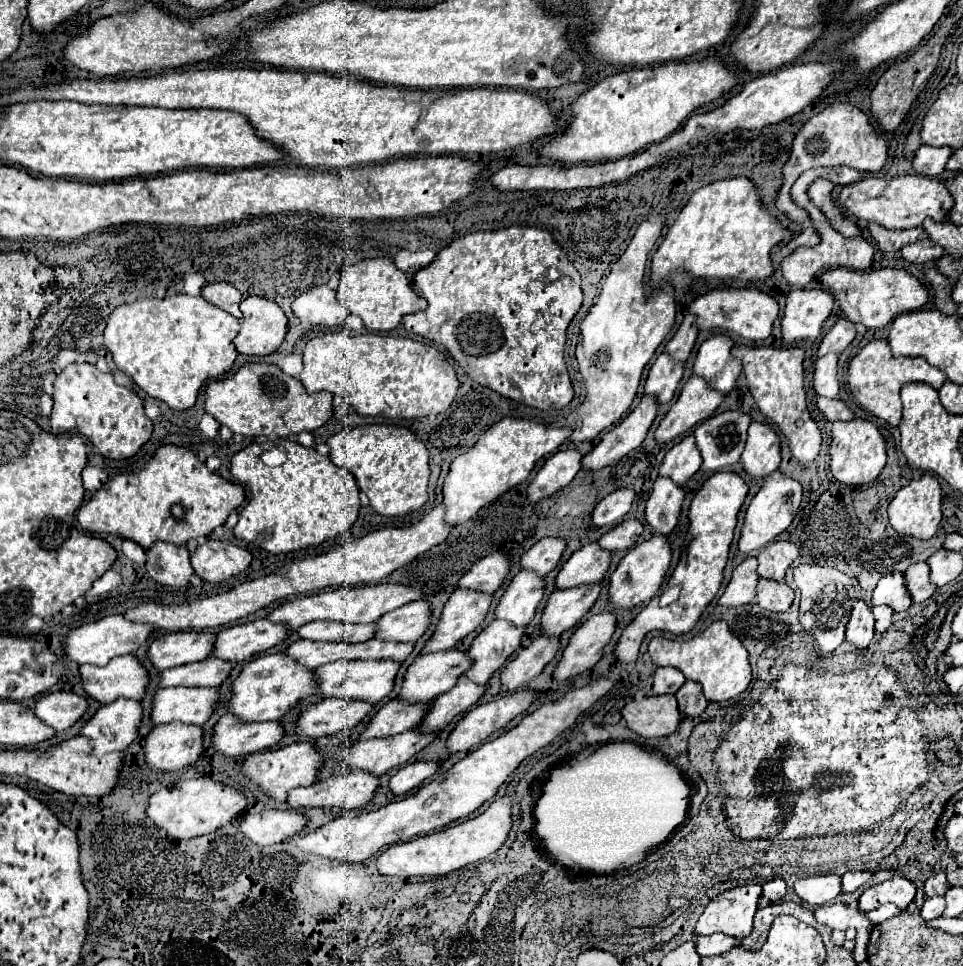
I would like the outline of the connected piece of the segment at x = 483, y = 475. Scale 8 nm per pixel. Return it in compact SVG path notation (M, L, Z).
M502 418L500 422L496 422L466 454L460 454L450 464L448 476L442 486L442 506L446 508L448 526L458 526L464 520L470 520L482 506L488 504L488 498L492 504L500 494L524 482L536 462L564 444L568 436L568 428L544 428L542 424L530 420Z

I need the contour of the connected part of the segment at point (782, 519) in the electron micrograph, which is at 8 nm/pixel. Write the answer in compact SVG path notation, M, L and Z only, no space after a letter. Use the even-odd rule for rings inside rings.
M778 470L772 472L764 480L764 486L758 490L758 494L752 498L752 502L746 510L746 518L744 518L744 524L740 530L738 550L742 554L750 554L750 552L764 548L768 542L772 542L780 532L784 532L790 526L790 522L794 520L794 516L798 512L800 502L802 502L802 486L796 480L780 474Z

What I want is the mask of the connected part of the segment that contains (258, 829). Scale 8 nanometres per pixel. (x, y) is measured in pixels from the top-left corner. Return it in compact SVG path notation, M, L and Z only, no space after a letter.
M264 810L258 814L246 814L240 822L240 830L256 846L270 846L298 834L304 824L306 816L296 810Z

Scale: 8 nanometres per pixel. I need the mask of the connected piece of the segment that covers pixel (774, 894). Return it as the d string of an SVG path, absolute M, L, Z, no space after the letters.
M782 878L770 880L770 882L766 882L766 884L762 886L762 896L764 896L766 900L770 900L770 902L782 900L786 892L788 892L788 888L786 888L786 882L784 882Z

